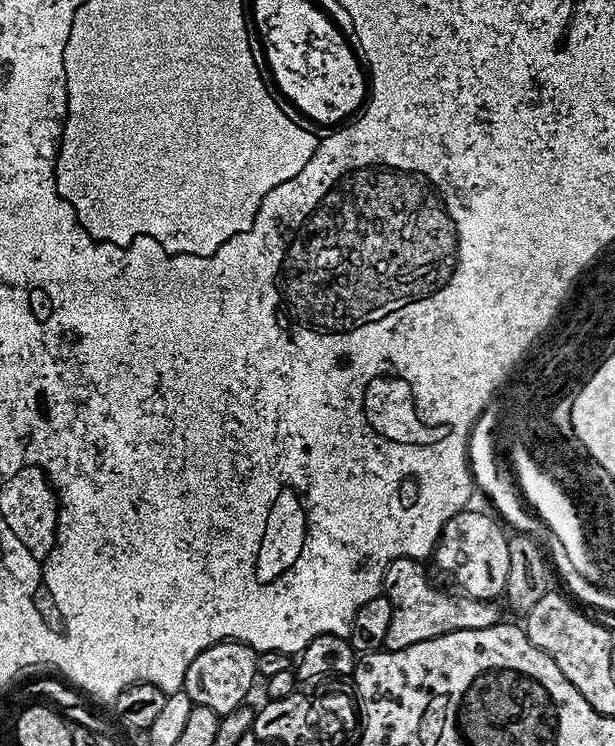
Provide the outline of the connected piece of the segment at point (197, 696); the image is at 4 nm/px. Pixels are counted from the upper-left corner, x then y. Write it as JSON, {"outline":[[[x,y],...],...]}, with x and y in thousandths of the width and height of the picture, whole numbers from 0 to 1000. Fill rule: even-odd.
{"outline":[[[364,858],[358,863],[341,866],[309,887],[302,898],[296,926],[322,946],[341,946],[359,961],[374,957],[392,948],[410,922],[410,916],[420,912],[416,901],[416,870],[390,862],[389,858]]]}

